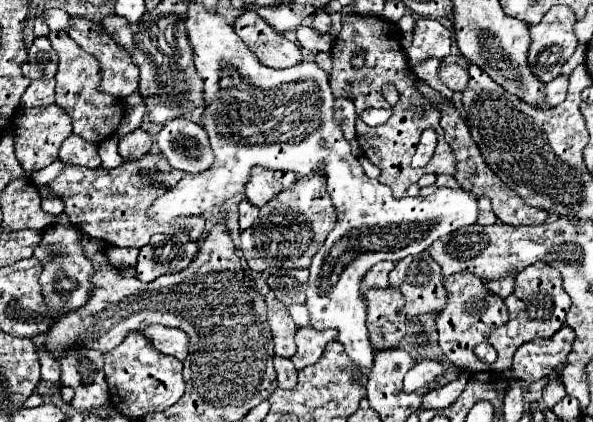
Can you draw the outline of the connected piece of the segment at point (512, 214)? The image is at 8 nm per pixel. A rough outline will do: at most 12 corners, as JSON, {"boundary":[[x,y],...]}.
{"boundary":[[425,82],[441,108],[445,140],[457,156],[459,186],[489,198],[505,224],[543,224],[551,216],[525,204],[485,164],[455,106]]}

